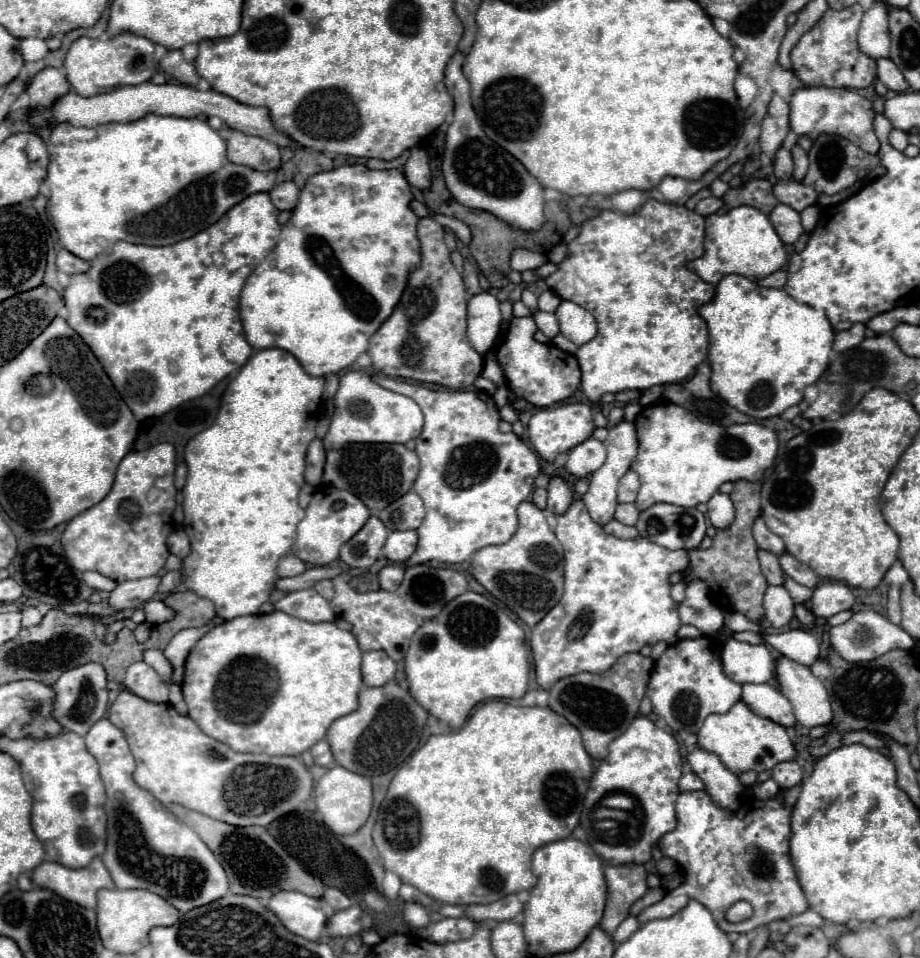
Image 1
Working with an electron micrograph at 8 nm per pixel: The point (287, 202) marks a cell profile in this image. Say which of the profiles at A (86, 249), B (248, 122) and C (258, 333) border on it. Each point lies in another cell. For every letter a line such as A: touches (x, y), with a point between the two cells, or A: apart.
A: touches (274, 185)
B: apart
C: touches (297, 199)

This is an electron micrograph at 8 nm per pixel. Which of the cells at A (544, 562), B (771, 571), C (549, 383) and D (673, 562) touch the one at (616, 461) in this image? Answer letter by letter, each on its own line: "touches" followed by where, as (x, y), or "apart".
A: apart
B: apart
C: apart
D: touches (589, 512)

